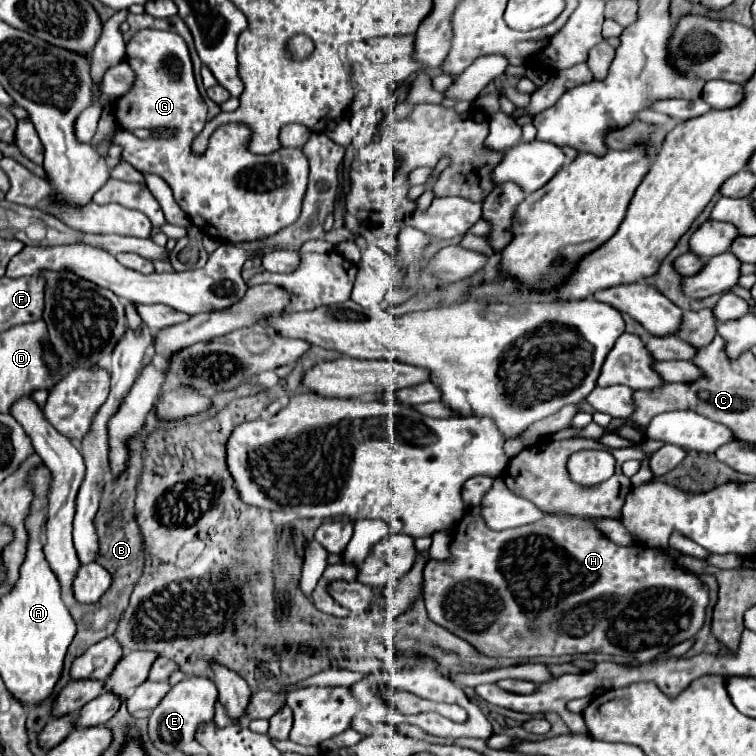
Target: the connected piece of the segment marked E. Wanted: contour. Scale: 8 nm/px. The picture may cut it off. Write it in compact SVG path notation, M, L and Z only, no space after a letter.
M186 677L184 681L174 685L170 693L162 699L162 703L148 717L148 737L152 745L168 755L184 749L184 745L194 741L196 727L200 727L200 723L212 721L216 699L218 699L216 685L206 677Z

